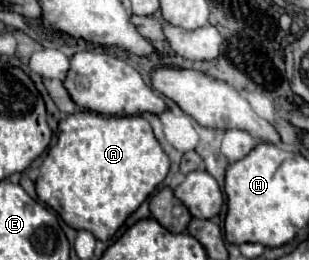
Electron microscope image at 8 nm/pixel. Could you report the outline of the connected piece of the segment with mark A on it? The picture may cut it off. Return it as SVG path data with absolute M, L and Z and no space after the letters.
M77 111L59 121L57 143L47 151L37 179L37 197L55 209L73 229L91 231L97 239L109 241L125 219L153 193L167 177L169 157L153 135L151 125L141 115L99 115L93 111Z

